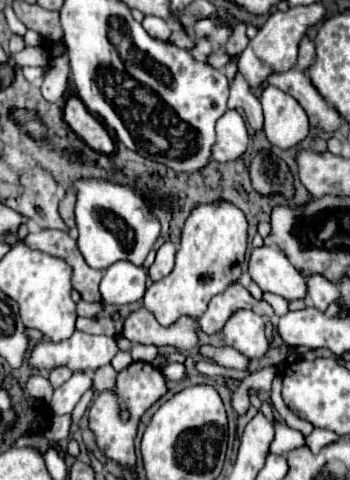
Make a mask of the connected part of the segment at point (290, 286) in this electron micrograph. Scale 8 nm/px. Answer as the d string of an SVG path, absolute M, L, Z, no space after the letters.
M270 245L252 249L248 267L252 281L262 291L276 293L288 301L306 297L306 281L296 271L296 267L286 261L286 255L280 249Z

